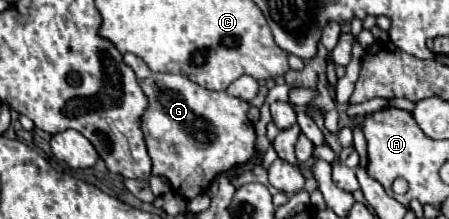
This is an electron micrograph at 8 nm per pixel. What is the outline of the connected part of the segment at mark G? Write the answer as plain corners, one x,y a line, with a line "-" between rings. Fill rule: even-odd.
125,53
125,63
135,71
149,97
149,109
141,123
147,151
153,159
153,175
169,179
177,195
189,201
205,193
217,173
249,161
255,145
255,127
247,117
247,101
231,97
227,91
205,89
185,75
153,73
133,53

